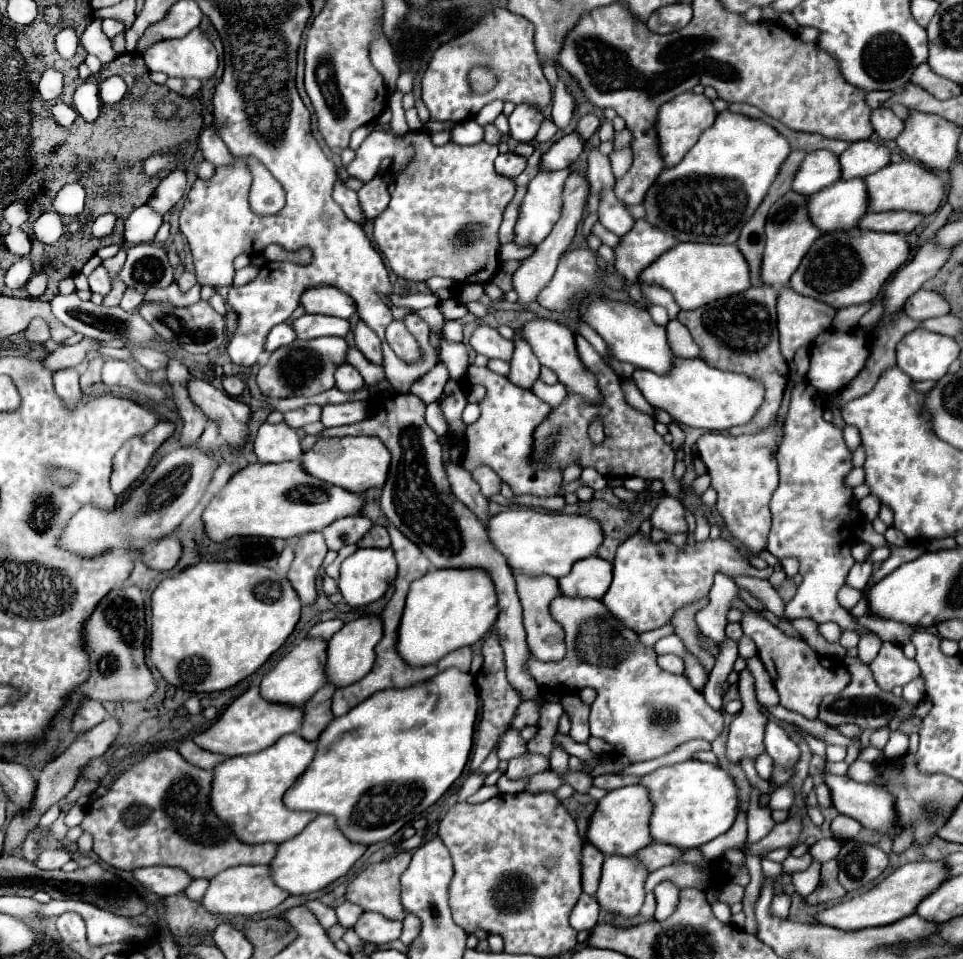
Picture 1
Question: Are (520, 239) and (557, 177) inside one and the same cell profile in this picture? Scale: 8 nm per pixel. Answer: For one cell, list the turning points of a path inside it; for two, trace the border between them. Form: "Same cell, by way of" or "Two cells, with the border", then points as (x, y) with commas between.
Same cell, by way of (538, 207)

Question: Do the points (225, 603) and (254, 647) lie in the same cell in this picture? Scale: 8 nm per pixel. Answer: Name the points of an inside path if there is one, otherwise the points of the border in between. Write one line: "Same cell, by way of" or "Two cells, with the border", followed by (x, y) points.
Same cell, by way of (240, 631)

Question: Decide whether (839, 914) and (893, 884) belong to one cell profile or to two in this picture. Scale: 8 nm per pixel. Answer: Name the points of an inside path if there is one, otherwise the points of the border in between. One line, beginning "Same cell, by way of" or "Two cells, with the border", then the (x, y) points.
Same cell, by way of (869, 904)

